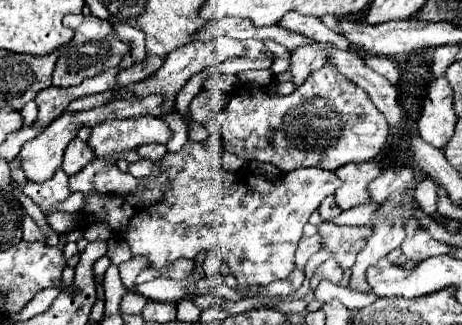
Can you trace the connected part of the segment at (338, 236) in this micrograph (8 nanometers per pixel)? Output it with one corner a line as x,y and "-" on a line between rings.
323,221
319,225
319,235
323,237
323,247
335,253
335,261
343,269
351,269
357,251
363,247
363,241
367,241
367,237
371,235
371,227
339,227

